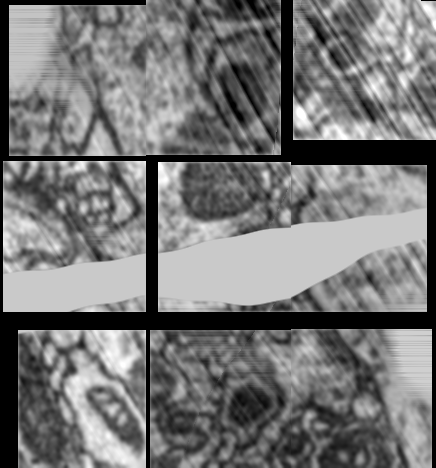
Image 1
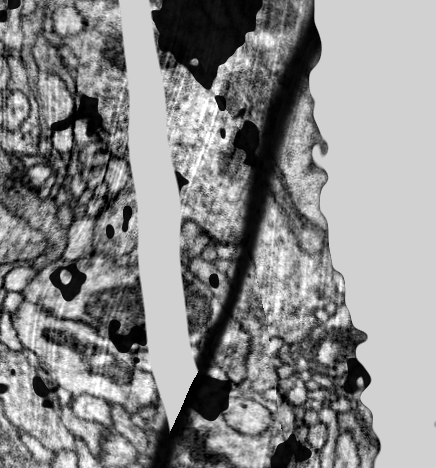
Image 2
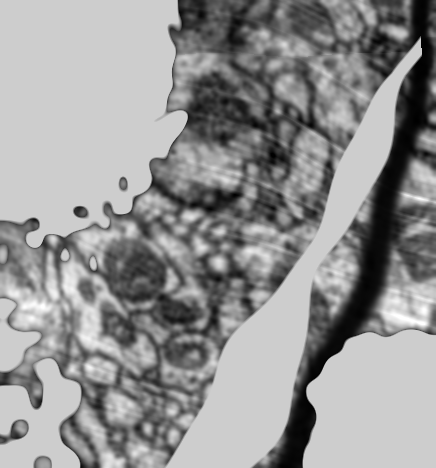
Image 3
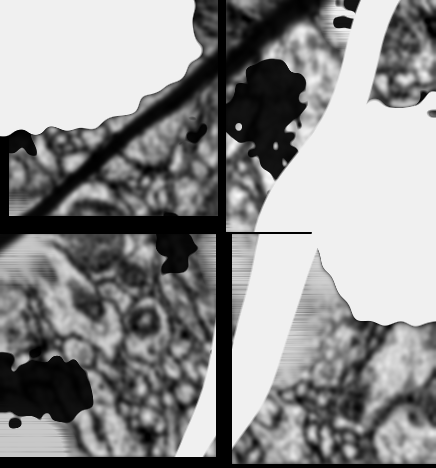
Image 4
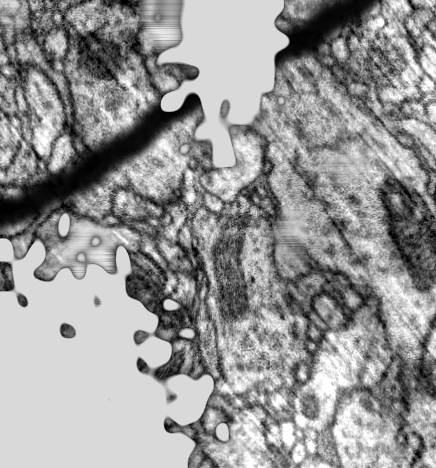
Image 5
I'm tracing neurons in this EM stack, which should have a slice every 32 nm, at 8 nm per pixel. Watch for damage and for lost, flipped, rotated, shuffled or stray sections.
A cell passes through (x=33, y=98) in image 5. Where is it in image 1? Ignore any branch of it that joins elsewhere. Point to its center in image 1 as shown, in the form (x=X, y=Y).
(x=79, y=115)

